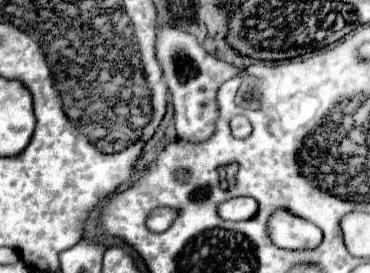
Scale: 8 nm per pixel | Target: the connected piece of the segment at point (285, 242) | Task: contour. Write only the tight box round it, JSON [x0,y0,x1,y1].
[268,209,320,249]

